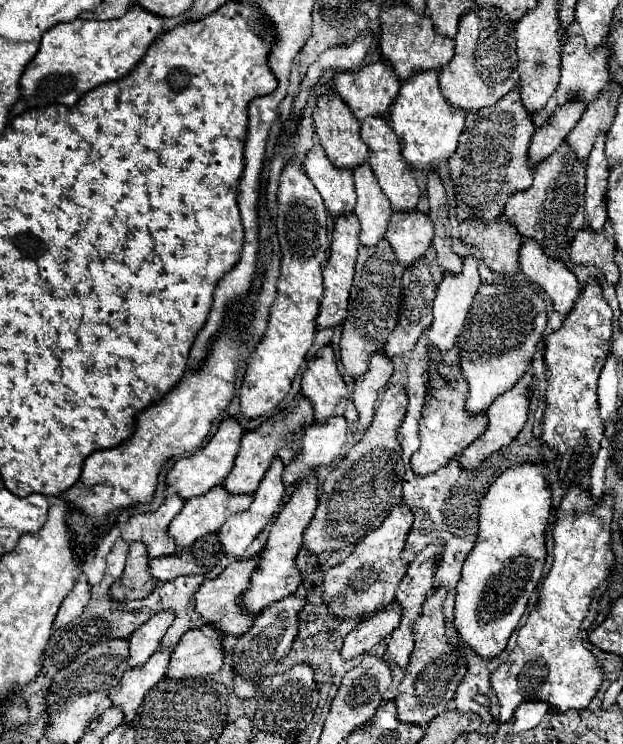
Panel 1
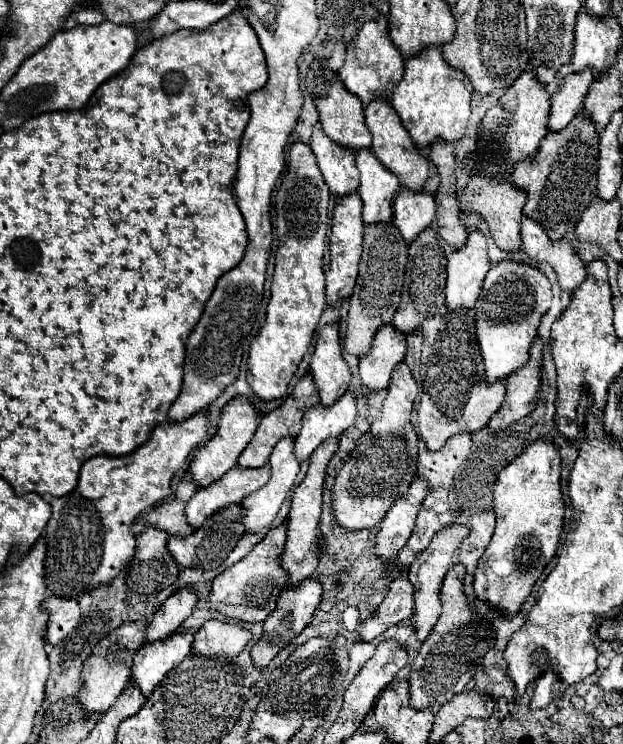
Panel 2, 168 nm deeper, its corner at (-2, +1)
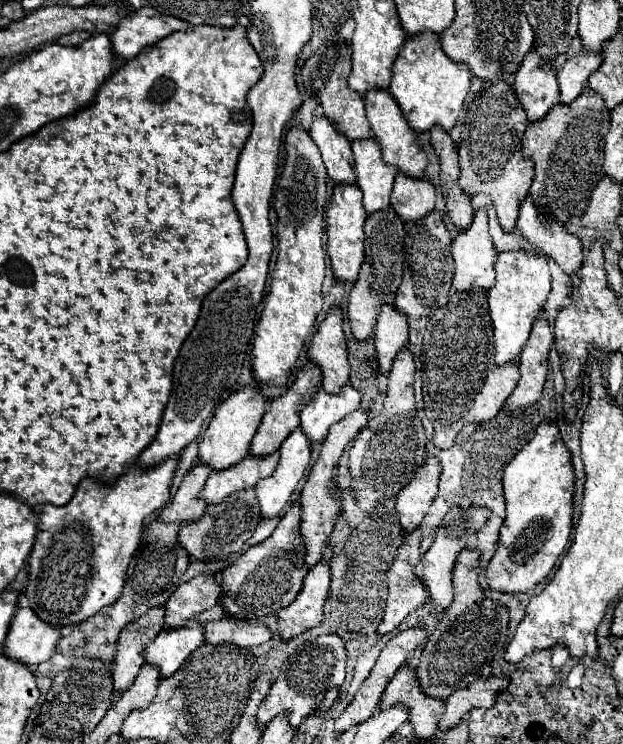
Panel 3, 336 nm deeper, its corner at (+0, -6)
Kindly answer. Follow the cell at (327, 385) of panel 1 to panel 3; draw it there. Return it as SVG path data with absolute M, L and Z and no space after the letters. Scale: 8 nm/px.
M333 308L319 324L319 330L309 346L309 358L323 372L323 390L329 394L339 394L349 382L347 344L339 308Z

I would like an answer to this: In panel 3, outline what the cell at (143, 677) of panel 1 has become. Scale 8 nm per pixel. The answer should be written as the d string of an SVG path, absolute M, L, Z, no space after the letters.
M193 620L193 626L161 630L161 634L145 648L147 664L159 668L161 678L169 678L185 662L185 658L203 644L203 624Z

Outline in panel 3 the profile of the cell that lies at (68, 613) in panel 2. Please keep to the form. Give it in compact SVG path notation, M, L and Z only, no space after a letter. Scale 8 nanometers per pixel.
M19 608L5 642L5 654L13 660L23 660L27 666L49 660L61 638L61 628L37 618L31 608Z

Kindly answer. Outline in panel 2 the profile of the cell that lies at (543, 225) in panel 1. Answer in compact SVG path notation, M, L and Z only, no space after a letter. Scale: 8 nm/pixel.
M581 107L579 115L575 115L563 131L549 131L543 137L535 159L523 159L523 163L515 167L513 183L529 195L523 213L539 221L551 239L575 239L575 225L597 195L597 157L599 131L595 131L595 123L583 115Z

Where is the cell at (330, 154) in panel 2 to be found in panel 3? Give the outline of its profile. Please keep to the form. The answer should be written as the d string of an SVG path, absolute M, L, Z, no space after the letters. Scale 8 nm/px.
M317 118L311 124L309 134L321 150L329 180L335 184L355 184L351 142L345 140L345 136L339 134L327 118Z

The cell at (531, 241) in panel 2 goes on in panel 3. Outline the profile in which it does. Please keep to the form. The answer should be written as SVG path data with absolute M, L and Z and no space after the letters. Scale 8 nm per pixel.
M529 196L521 204L517 228L539 254L553 258L563 272L575 274L581 268L583 248L579 238L569 234L561 224L549 218L549 215L539 213Z

